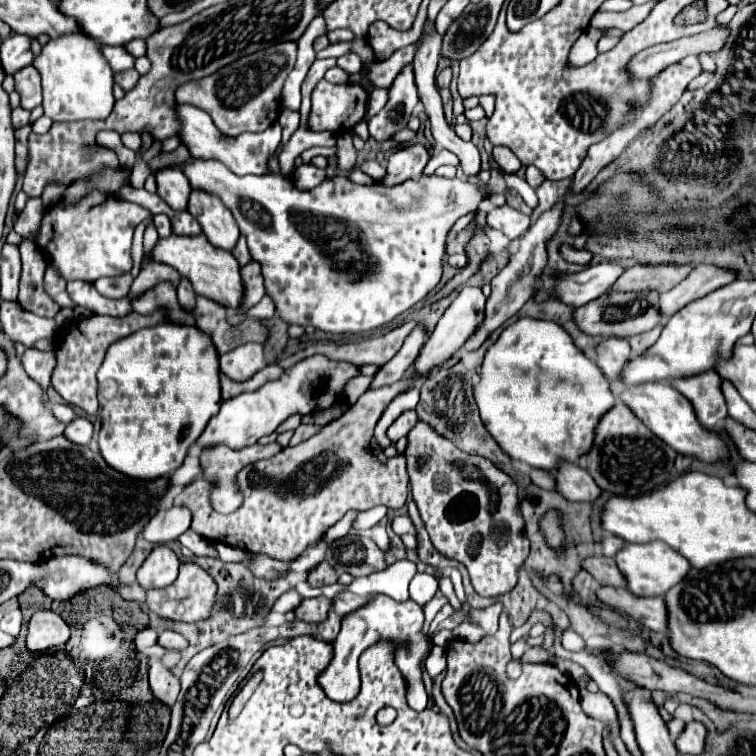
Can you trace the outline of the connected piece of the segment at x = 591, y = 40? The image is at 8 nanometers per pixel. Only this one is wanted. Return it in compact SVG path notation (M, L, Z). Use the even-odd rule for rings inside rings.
M586 30L574 44L574 50L570 52L570 62L574 66L584 66L588 62L594 60L594 56L598 54L596 52L596 42L600 40L604 32L602 30Z

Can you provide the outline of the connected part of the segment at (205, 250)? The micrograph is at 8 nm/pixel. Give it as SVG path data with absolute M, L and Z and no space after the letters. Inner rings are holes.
M170 234L168 238L160 238L154 246L154 250L148 254L150 260L160 262L160 264L168 264L174 270L180 272L180 276L188 278L194 292L198 296L210 298L226 308L238 308L244 296L244 284L240 278L240 266L236 262L236 258L232 256L232 252L216 248L208 242L208 238L204 238L204 234L198 236L178 236L178 234Z

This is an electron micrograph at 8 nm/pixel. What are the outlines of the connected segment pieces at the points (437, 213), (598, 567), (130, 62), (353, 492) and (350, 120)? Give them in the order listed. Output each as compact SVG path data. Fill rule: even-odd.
M190 160L182 170L190 186L216 194L232 212L242 236L246 236L252 260L262 266L266 294L272 298L276 314L286 324L310 324L332 334L378 328L420 302L440 282L448 230L460 216L476 212L478 204L492 194L488 184L474 180L462 182L458 178L448 180L436 174L406 180L396 186L362 186L338 174L302 192L280 174L236 176L216 160Z
M594 556L594 558L586 558L582 562L582 570L590 572L592 578L604 586L624 586L626 588L626 582L624 582L624 576L620 574L614 558L600 558L600 556Z
M104 46L102 54L108 60L112 72L122 72L122 70L134 68L134 56L130 56L122 46Z
M434 368L424 376L408 372L392 386L368 390L344 416L324 426L306 442L294 448L288 446L276 456L244 468L238 474L244 506L234 514L222 516L212 510L208 502L210 484L204 482L204 478L184 486L184 490L174 498L174 504L192 512L190 528L206 540L286 562L294 560L302 550L320 540L348 510L370 510L380 504L390 510L402 508L408 496L406 458L388 458L388 462L382 464L376 454L370 452L370 440L386 406L398 394L404 394L410 388L416 388L420 380L430 378L436 370L440 368Z
M320 80L318 86L312 92L312 108L308 116L308 130L320 132L330 130L334 134L352 130L368 110L368 92L360 84L330 84L326 80Z

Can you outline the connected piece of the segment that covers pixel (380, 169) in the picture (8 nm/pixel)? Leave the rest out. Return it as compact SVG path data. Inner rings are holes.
M364 160L364 164L360 166L360 170L364 172L364 174L368 174L374 182L382 182L384 180L384 176L386 176L386 168L378 162L378 160Z

